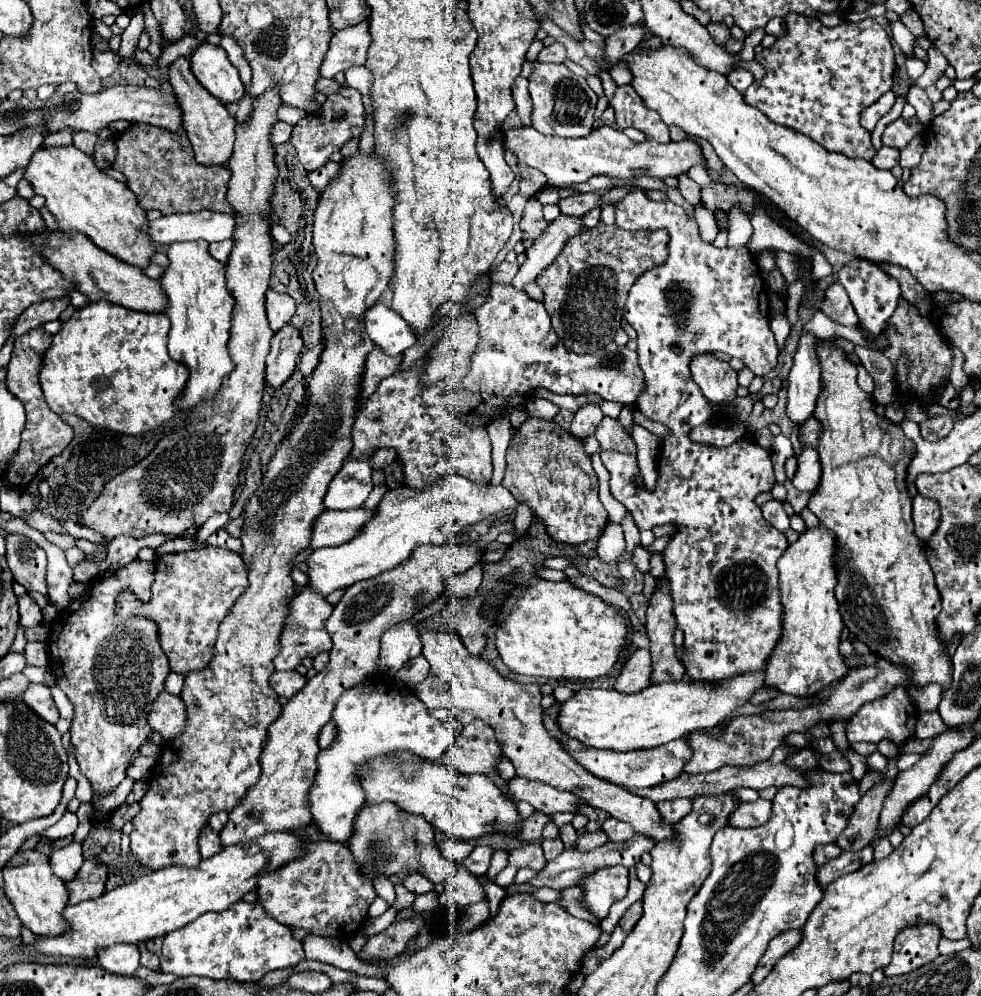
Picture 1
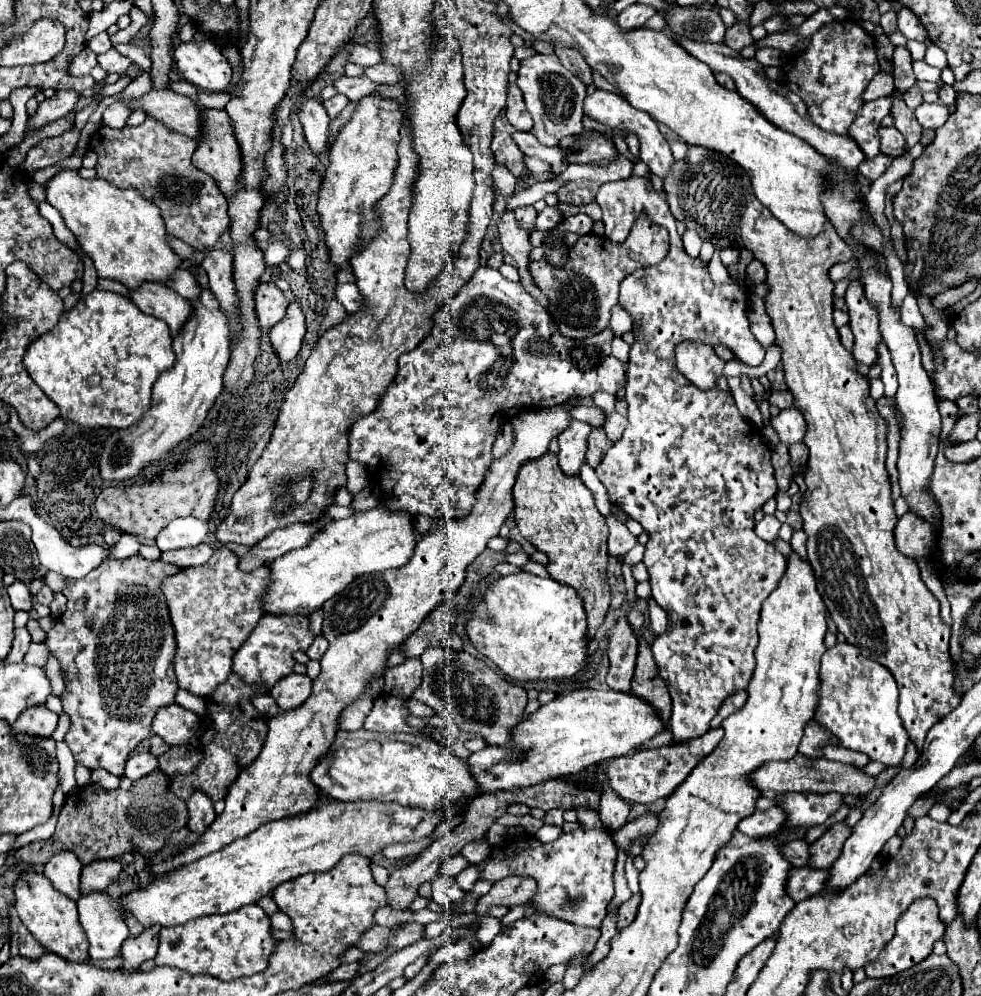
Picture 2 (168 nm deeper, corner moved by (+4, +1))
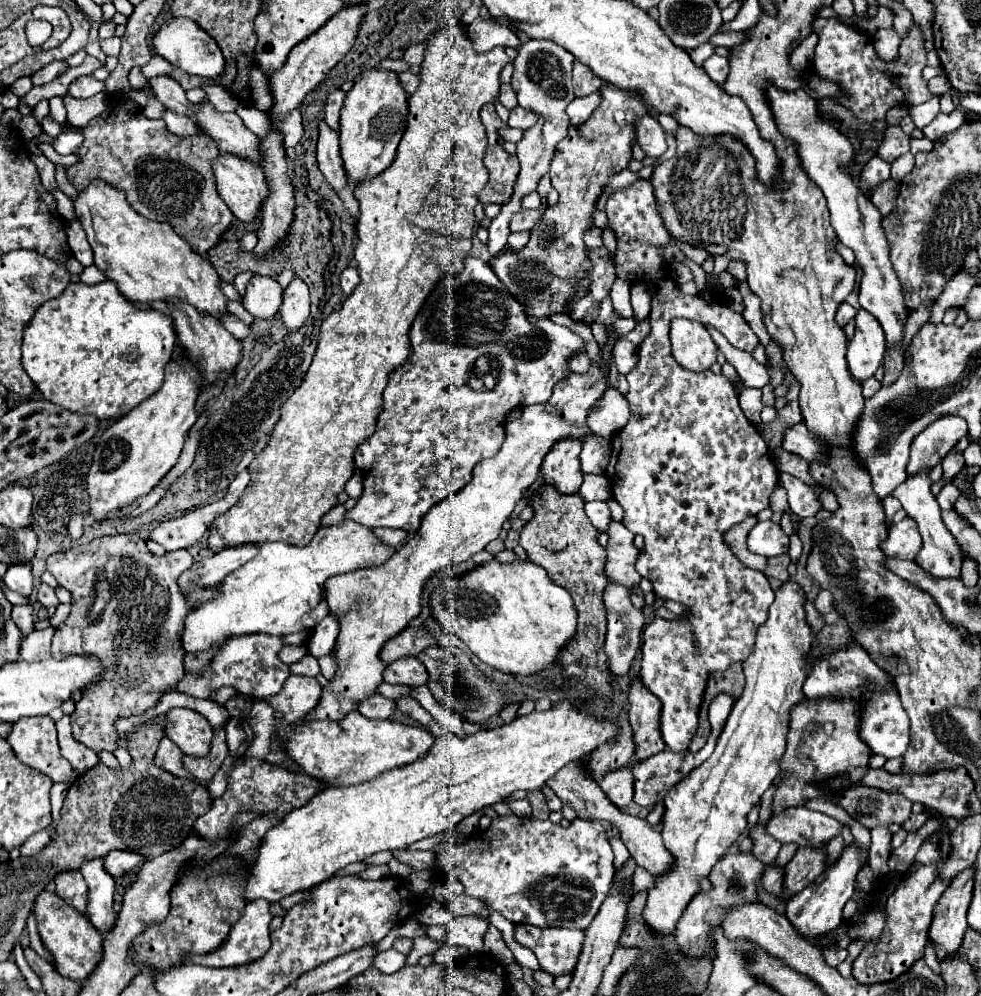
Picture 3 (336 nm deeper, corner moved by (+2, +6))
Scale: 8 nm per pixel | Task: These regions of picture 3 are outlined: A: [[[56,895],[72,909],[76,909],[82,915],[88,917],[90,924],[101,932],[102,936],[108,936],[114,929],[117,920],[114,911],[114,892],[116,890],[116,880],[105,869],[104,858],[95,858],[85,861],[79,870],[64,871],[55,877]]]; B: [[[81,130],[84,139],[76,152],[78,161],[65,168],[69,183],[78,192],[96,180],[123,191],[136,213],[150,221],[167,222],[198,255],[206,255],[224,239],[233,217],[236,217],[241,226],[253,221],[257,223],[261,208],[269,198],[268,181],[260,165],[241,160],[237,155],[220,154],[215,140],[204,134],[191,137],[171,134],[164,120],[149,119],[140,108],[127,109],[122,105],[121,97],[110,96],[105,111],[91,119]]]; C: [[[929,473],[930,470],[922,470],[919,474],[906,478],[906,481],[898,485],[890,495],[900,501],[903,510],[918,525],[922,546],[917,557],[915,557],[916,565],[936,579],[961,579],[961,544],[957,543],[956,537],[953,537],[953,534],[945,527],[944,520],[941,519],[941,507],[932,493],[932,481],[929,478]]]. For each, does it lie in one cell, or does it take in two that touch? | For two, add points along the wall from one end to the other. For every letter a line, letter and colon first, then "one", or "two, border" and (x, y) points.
A: two, border (79, 870), (87, 885), (86, 915)
B: two, border (220, 154), (211, 161), (215, 184), (217, 192), (234, 216)
C: one

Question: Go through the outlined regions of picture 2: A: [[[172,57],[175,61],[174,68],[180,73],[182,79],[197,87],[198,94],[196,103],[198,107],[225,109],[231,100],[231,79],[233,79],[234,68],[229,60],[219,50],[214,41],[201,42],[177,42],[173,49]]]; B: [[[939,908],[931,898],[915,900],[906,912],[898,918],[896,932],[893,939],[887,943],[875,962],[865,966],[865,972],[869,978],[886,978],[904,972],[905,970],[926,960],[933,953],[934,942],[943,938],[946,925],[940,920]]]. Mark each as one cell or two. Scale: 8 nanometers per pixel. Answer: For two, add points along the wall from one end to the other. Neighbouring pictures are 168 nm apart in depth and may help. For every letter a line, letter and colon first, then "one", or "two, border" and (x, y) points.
A: two, border (199, 90), (212, 92), (228, 90)
B: one

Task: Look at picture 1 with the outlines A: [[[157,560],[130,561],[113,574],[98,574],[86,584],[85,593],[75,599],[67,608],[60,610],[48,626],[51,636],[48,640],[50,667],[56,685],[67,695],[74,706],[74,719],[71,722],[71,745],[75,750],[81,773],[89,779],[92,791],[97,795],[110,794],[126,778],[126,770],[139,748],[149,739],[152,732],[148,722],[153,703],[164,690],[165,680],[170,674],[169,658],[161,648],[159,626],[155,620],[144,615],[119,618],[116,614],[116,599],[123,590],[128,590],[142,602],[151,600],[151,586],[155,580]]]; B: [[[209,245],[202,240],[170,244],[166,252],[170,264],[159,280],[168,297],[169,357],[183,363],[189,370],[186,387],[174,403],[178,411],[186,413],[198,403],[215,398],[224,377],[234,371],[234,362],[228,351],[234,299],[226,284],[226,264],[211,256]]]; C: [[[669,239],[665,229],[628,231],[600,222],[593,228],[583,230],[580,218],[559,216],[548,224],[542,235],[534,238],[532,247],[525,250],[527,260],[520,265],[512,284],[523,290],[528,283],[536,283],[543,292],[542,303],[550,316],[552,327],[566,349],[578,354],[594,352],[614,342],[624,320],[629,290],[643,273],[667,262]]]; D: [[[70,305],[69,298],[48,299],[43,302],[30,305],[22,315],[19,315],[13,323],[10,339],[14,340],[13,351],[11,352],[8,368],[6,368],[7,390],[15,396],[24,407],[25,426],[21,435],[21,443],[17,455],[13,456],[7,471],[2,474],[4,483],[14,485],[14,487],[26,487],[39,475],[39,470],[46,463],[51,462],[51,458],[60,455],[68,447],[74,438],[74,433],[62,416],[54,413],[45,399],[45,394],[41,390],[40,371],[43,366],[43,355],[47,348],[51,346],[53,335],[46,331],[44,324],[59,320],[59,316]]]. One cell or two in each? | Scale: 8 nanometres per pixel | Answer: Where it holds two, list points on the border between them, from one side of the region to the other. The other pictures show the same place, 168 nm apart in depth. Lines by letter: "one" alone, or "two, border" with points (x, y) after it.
A: one
B: one
C: two, border (582, 230), (574, 234), (560, 248), (554, 259), (534, 282)
D: two, border (43, 326), (31, 328), (14, 340)

